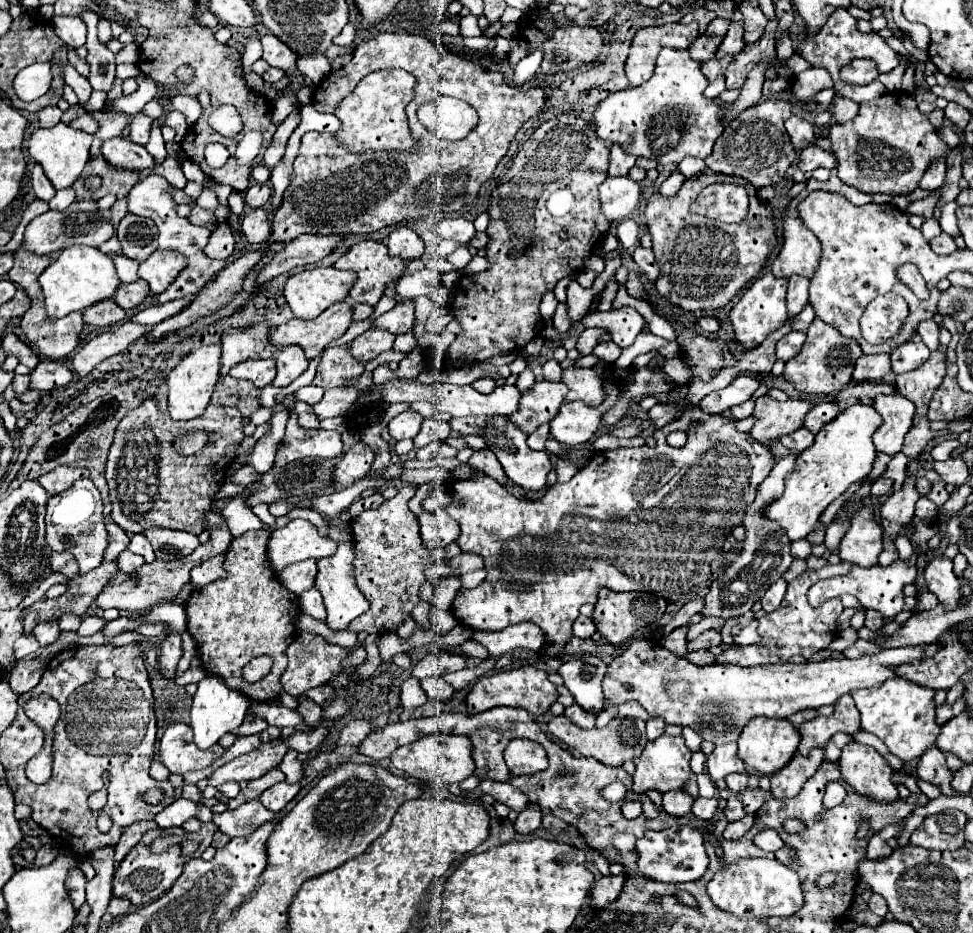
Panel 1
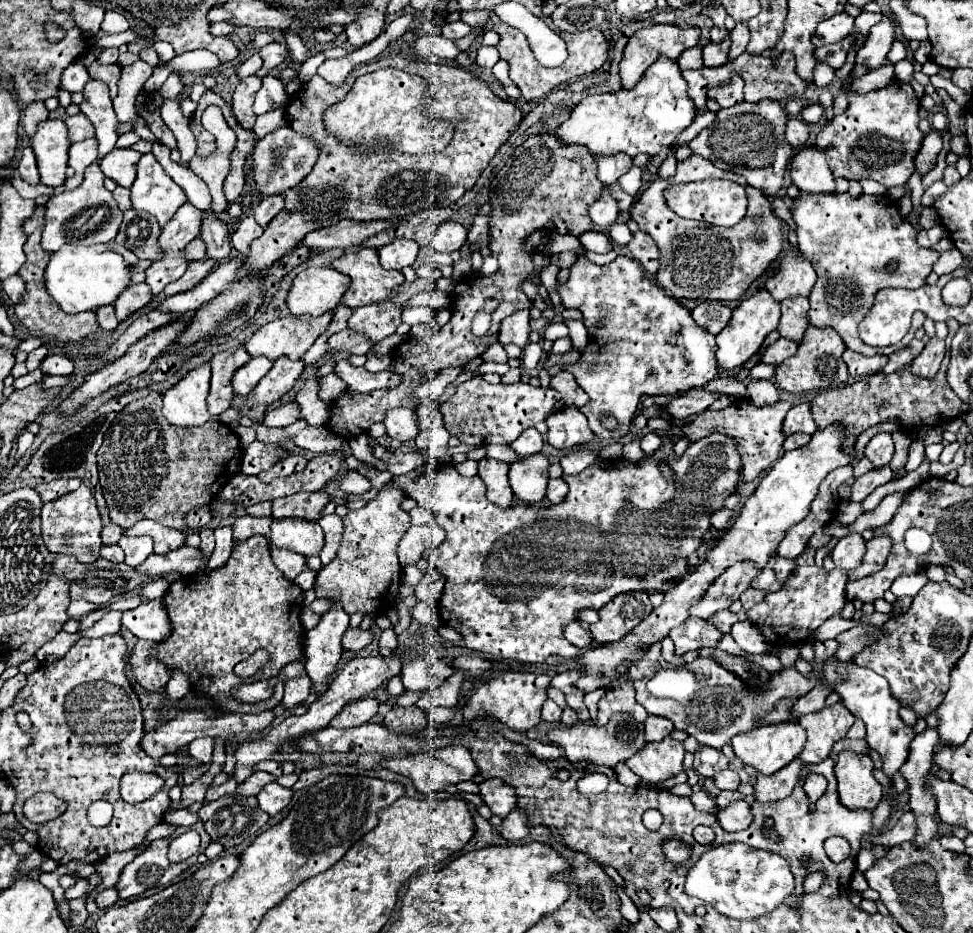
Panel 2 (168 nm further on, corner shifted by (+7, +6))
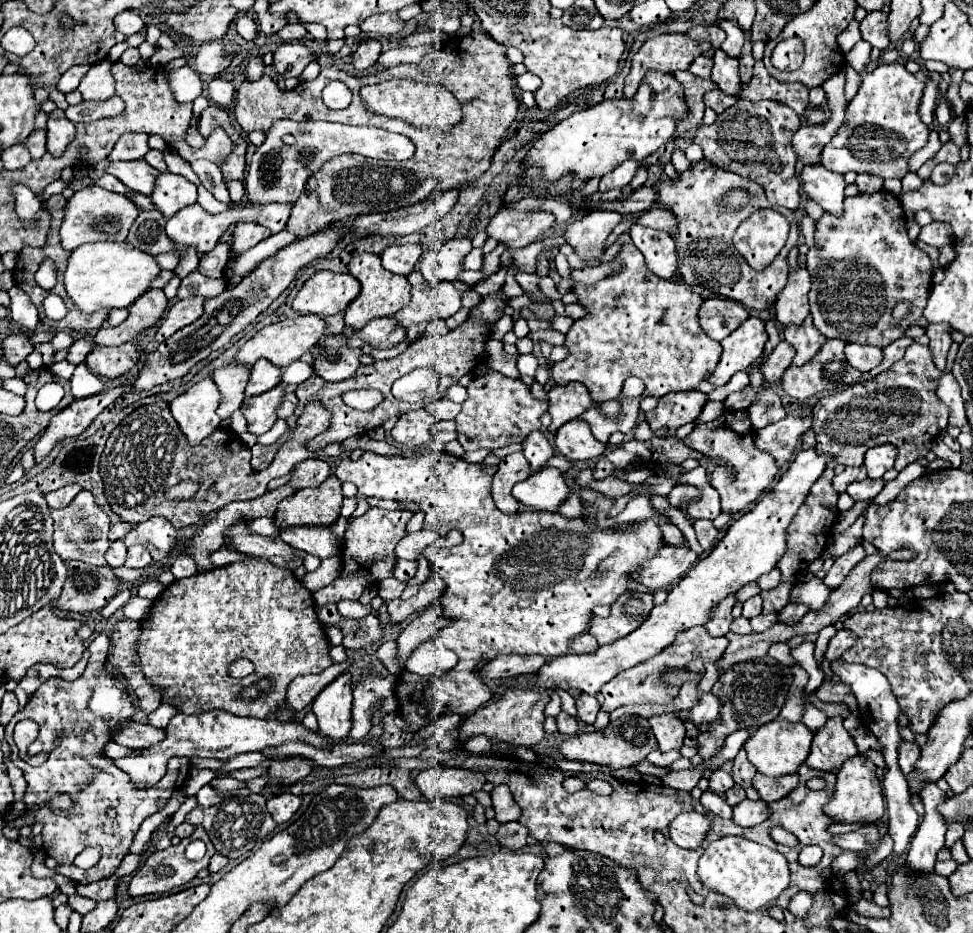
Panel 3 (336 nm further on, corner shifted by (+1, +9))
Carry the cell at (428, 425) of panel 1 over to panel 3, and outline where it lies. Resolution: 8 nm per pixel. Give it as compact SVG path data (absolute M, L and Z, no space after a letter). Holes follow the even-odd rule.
M437 399L433 403L427 405L427 411L435 417L435 419L455 419L457 413L461 411L461 405L459 403L453 403L449 399Z

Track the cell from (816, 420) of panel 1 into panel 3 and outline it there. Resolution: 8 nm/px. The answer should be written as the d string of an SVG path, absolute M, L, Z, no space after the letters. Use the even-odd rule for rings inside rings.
M789 415L779 423L759 429L755 433L755 445L757 445L757 449L769 453L777 461L777 467L783 469L791 461L797 441L807 429L811 429L811 419L801 419L801 417Z

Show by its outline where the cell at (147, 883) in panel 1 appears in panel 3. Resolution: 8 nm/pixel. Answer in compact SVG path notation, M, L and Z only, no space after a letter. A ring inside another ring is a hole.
M198 825L195 828L195 833L193 833L191 837L187 837L187 839L183 839L179 845L171 845L171 847L167 847L165 851L159 851L159 853L149 855L149 859L147 859L147 861L137 869L137 873L133 875L133 879L131 879L131 883L129 883L129 893L131 893L133 897L139 897L139 895L155 895L155 893L171 893L173 889L177 889L177 887L185 885L185 883L189 883L201 869L205 869L205 867L209 865L209 857L205 857L205 859L201 859L201 861L189 861L189 859L185 857L185 847L187 847L193 839L203 839L203 841L207 843L209 853L215 853L215 849L213 849L213 845L209 843L209 839L207 839L203 827Z

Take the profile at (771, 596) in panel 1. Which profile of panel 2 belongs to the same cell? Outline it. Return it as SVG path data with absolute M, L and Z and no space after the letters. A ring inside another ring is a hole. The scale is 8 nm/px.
M749 588L747 592L743 592L743 596L739 598L741 600L741 604L743 604L743 608L745 610L751 610L755 604L759 604L763 598L765 598L765 590L755 590L755 588Z

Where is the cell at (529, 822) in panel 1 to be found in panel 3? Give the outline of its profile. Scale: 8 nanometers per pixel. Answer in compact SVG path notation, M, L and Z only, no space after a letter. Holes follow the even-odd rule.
M517 821L503 823L499 827L499 831L495 833L495 837L503 847L507 847L511 851L519 851L519 849L523 849L527 845L527 829Z

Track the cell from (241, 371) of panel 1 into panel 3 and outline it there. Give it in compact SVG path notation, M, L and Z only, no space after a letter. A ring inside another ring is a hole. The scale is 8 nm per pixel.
M259 359L253 367L251 367L251 379L247 383L245 395L253 397L253 395L261 395L273 387L277 387L281 383L281 369L275 367L273 363Z

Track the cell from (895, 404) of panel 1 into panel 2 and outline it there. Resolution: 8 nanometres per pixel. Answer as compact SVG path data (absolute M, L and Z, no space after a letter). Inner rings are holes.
M879 432L879 434L875 434L869 440L867 448L865 448L865 456L873 462L875 468L881 468L881 466L889 464L893 452L895 452L895 444L893 444L891 432Z

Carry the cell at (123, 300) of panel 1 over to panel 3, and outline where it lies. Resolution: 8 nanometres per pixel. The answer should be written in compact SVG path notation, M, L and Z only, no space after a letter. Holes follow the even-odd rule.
M149 289L129 307L129 317L117 327L103 327L101 333L93 337L97 345L121 345L131 341L143 329L153 327L167 309L167 297L161 289Z

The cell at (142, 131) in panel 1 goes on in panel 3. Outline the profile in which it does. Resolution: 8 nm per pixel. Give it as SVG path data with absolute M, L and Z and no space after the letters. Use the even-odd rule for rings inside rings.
M151 149L151 151L145 155L145 161L147 161L151 167L155 167L157 171L161 171L161 173L167 173L167 171L169 171L167 165L165 165L165 161L163 161L163 153L161 153L161 151Z

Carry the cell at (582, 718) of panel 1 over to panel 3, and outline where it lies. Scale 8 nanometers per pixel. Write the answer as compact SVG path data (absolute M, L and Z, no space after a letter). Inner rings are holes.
M561 711L555 717L555 721L557 721L559 733L563 733L563 735L575 735L577 733L577 719L575 717L571 717L571 715L567 715L567 713Z

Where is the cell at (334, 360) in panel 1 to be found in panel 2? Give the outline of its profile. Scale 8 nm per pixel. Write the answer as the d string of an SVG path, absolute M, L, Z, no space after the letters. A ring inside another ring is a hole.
M349 328L333 334L327 340L327 350L339 350L339 352L349 352L349 354L367 354L367 350L371 346L373 344L367 342L365 336L361 336L355 330L349 330Z

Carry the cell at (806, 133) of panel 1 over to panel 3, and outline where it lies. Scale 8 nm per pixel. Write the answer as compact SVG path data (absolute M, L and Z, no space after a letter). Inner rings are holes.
M831 117L821 125L803 125L793 137L793 149L803 165L819 165L821 151L841 127L841 119Z

